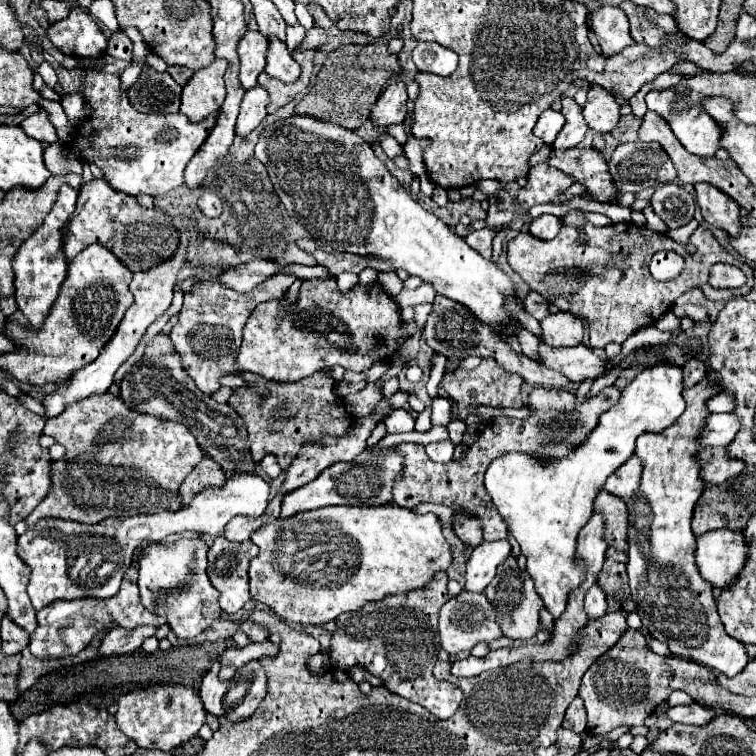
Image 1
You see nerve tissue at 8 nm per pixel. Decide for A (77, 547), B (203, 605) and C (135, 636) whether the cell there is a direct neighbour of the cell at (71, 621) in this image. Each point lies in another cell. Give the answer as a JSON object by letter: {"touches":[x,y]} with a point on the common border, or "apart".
{"A":{"touches":[118,588]},"B":{"touches":[140,598]},"C":{"touches":[131,628]}}

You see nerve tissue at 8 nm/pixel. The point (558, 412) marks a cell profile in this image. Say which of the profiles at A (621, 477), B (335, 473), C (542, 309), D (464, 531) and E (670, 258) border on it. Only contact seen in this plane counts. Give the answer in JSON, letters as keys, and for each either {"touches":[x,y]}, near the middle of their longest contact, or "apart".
{"A":"apart","B":{"touches":[399,473]},"C":"apart","D":{"touches":[475,518]},"E":"apart"}

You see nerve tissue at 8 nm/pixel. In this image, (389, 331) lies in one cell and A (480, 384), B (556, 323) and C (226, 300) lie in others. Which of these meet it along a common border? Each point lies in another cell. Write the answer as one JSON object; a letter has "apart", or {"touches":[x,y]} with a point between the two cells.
{"A":"apart","B":"apart","C":{"touches":[242,331]}}

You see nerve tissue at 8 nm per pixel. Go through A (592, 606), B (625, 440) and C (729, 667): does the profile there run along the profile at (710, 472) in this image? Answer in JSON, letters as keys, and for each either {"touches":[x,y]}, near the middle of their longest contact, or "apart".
{"A":"apart","B":"apart","C":{"touches":[700,466]}}

